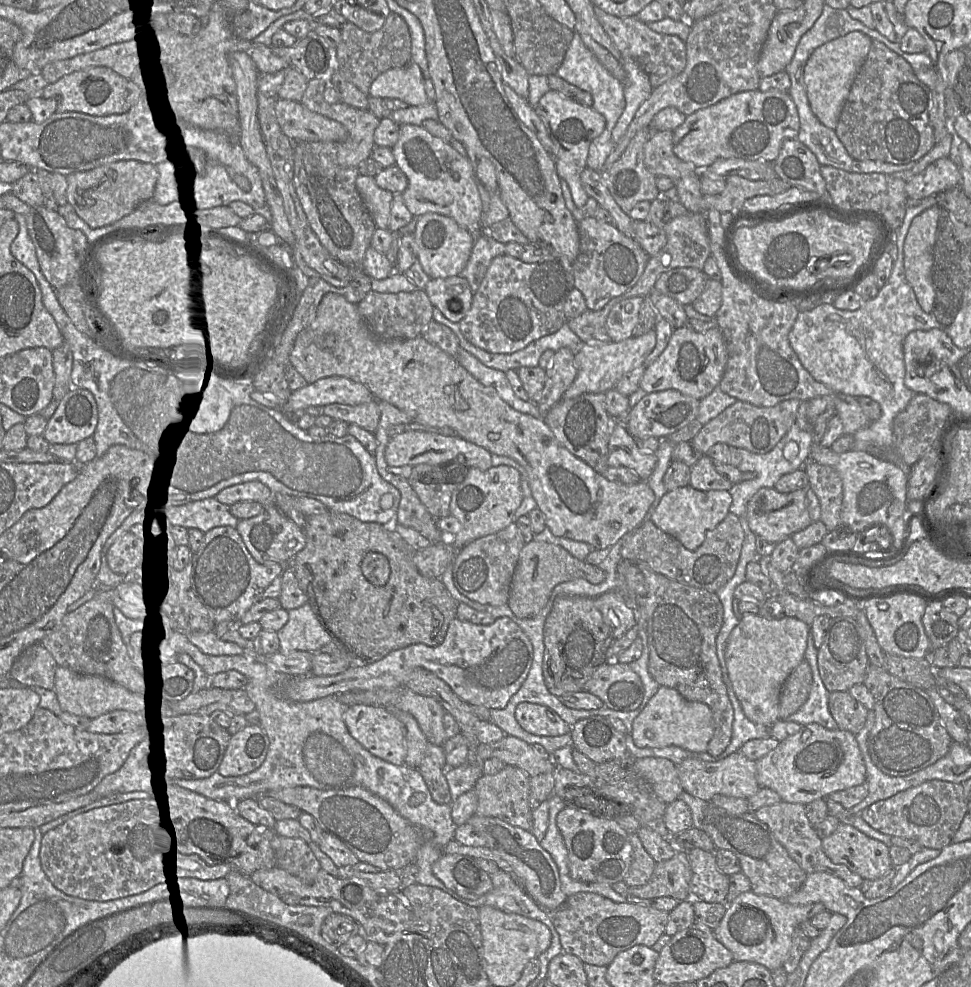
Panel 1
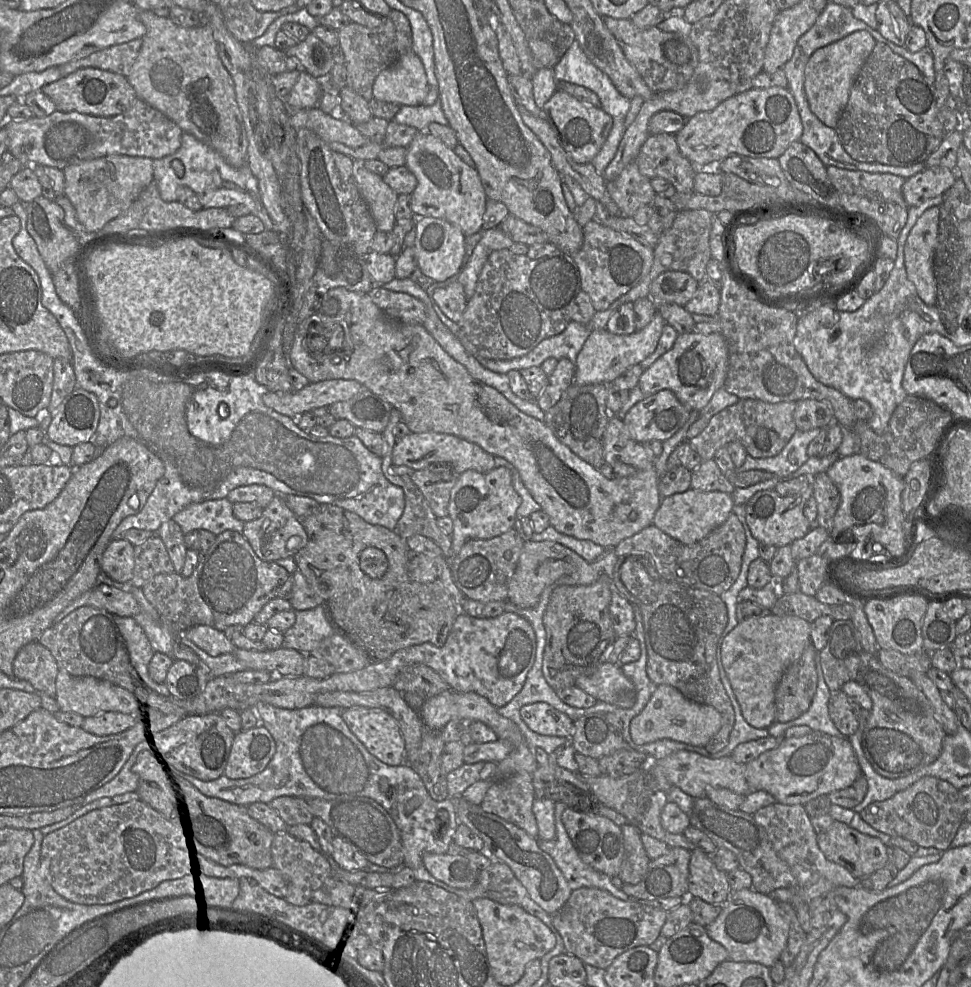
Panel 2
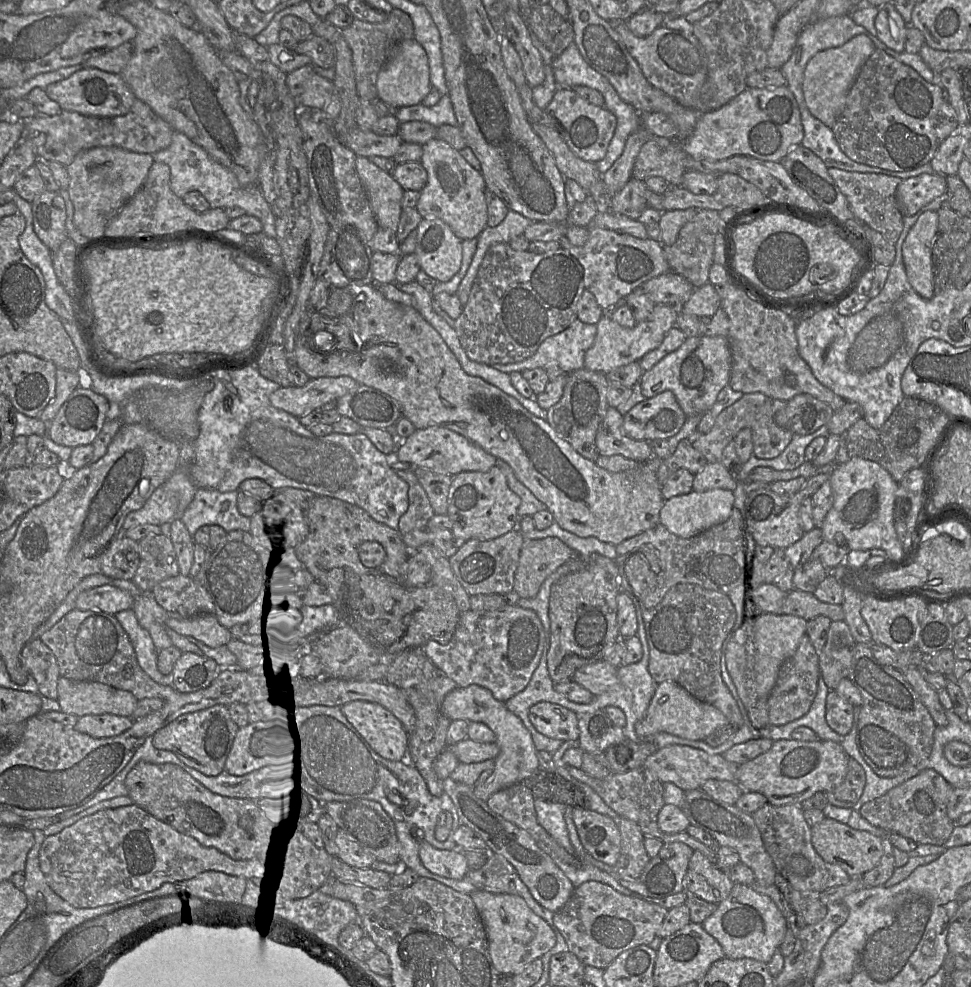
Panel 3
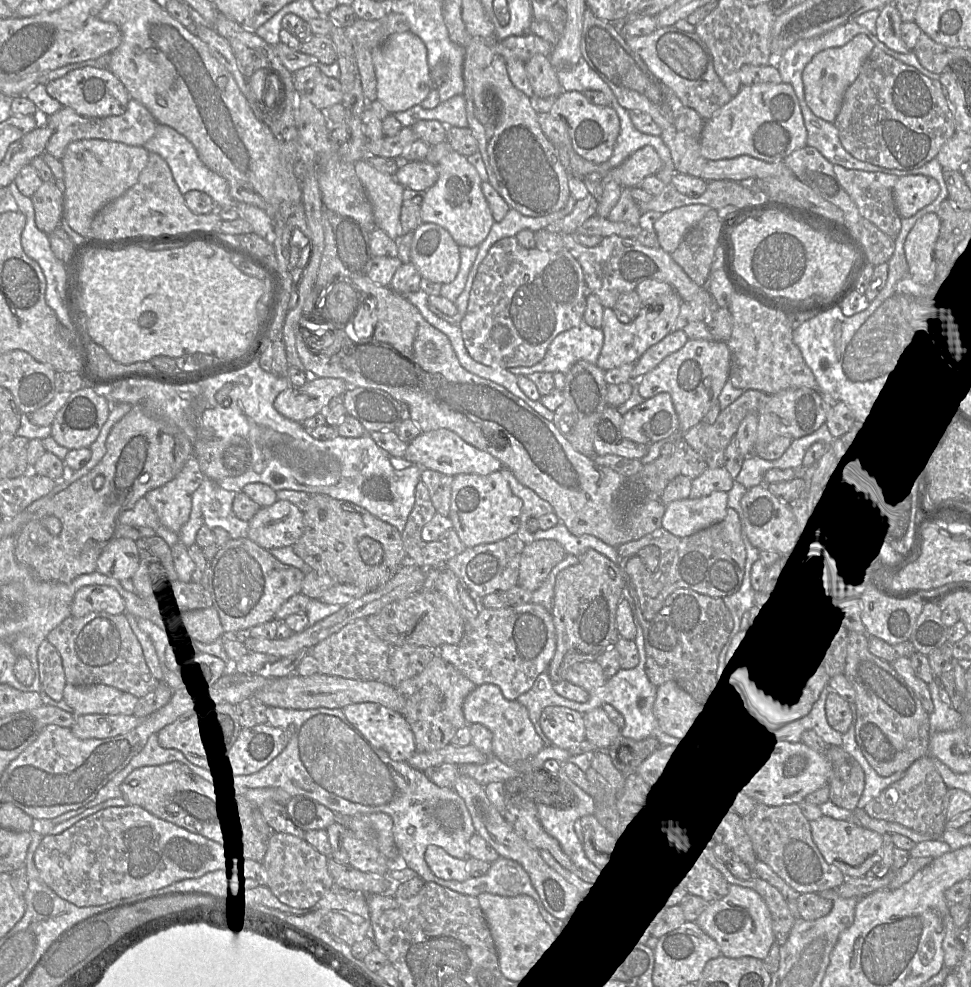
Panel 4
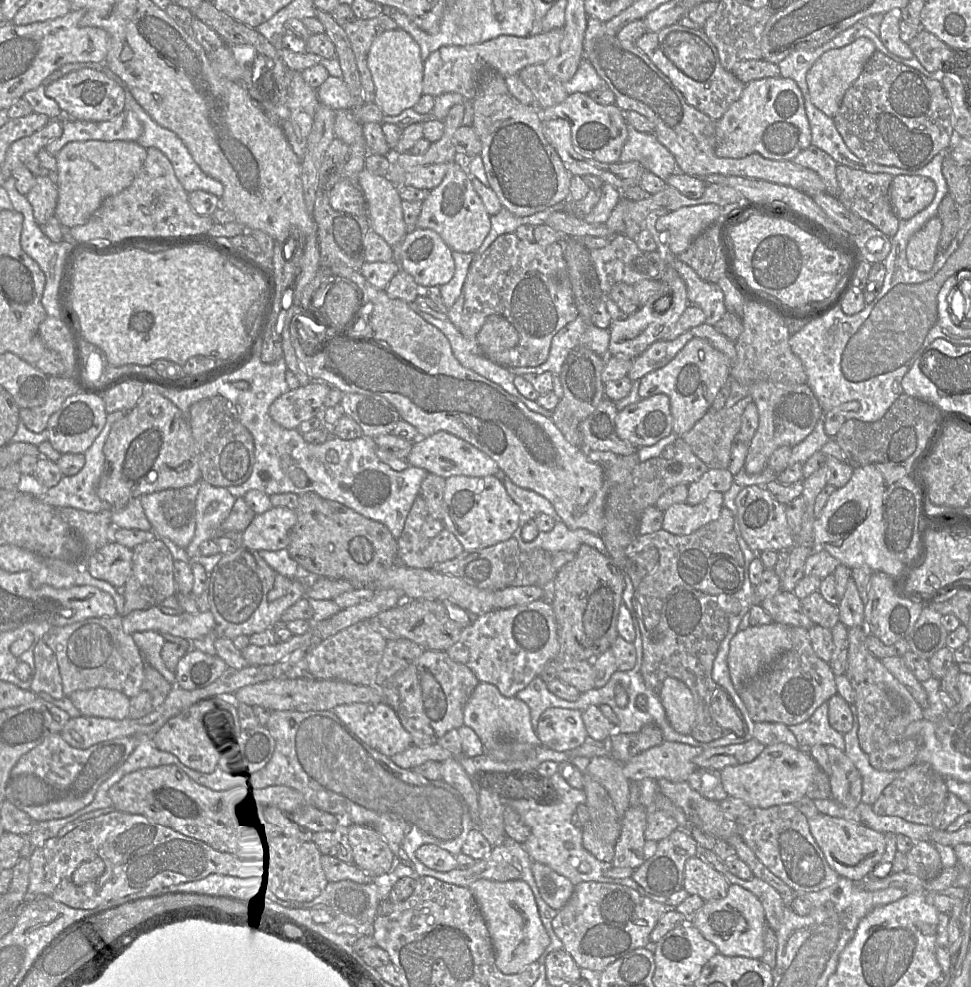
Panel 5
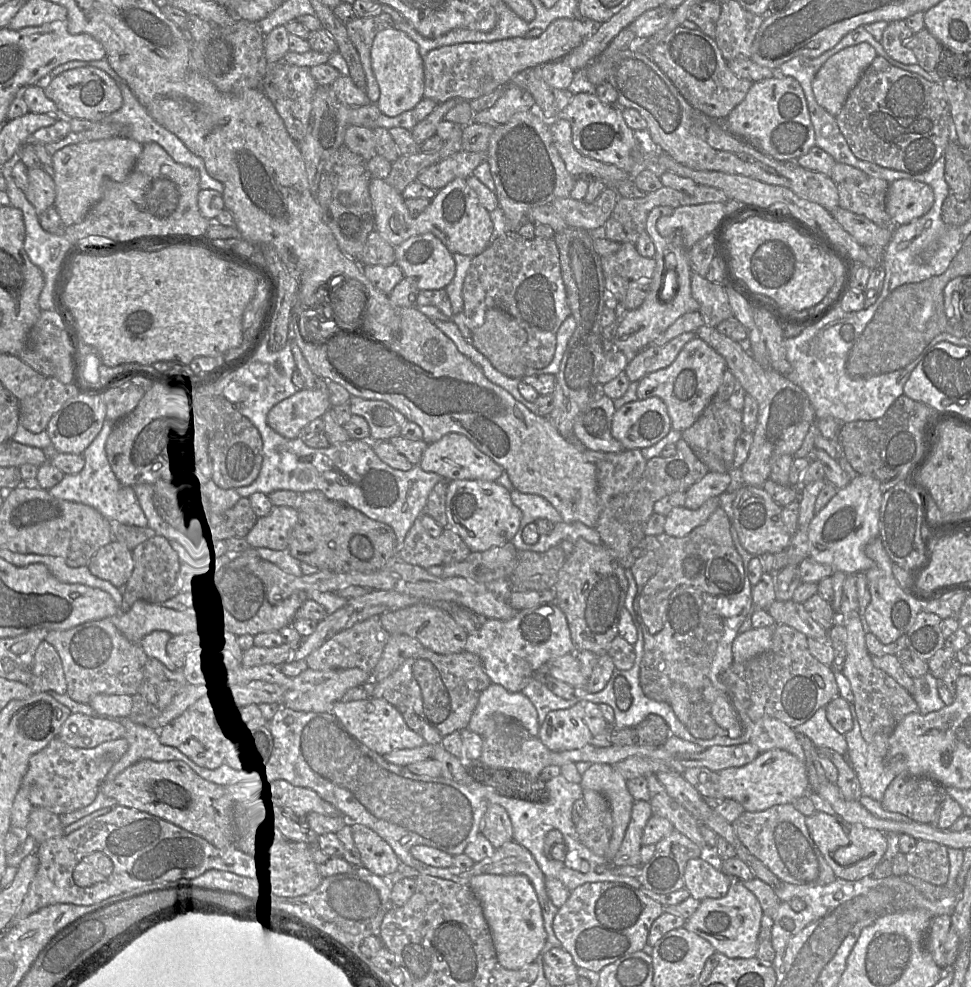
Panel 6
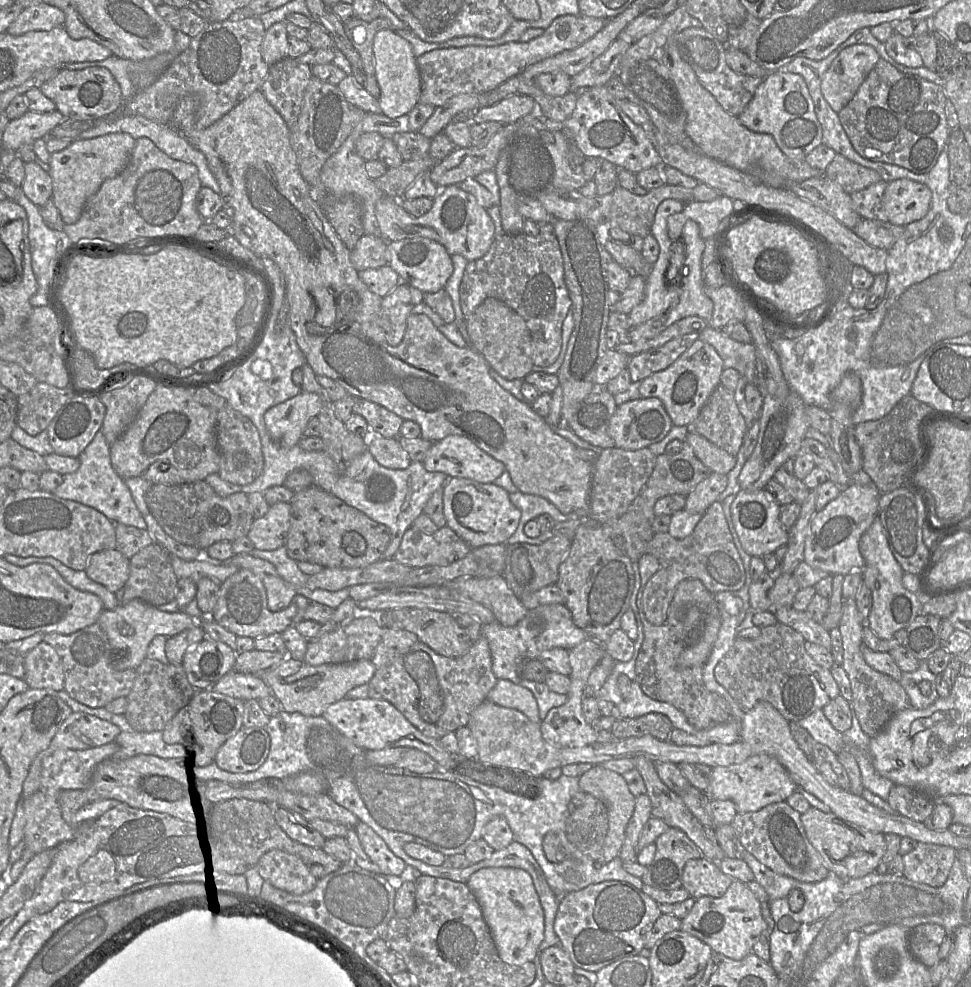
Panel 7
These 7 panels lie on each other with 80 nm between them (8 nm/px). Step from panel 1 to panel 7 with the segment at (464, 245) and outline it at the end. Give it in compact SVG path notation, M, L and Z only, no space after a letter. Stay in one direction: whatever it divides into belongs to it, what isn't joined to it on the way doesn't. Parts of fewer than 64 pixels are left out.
M414 237L388 242L389 264L399 275L400 282L415 287L423 293L435 293L445 288L454 267L446 248L429 238Z

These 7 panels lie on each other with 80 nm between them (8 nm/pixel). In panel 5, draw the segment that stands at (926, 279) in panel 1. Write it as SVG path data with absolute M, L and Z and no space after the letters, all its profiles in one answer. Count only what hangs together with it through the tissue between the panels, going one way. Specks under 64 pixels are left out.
M934 217L909 239L906 257L911 268L920 272L932 269L938 254L941 232L941 220Z

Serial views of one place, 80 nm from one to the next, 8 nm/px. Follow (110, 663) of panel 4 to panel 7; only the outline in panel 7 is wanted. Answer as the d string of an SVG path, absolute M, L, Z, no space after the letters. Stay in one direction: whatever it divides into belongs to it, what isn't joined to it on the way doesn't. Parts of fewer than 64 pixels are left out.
M97 623L68 635L47 633L43 642L59 655L64 673L64 691L75 701L91 708L103 708L114 699L130 693L136 669L116 670L112 667L107 635Z

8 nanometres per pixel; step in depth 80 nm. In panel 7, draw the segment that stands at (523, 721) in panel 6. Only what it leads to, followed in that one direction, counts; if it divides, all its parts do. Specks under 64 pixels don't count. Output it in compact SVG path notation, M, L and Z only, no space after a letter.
M498 679L486 700L502 707L518 710L532 722L540 723L538 706L533 694L519 683Z

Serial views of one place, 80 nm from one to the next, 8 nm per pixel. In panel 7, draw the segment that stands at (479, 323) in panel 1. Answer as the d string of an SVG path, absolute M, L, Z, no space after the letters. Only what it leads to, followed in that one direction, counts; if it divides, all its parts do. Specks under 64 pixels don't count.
M504 233L496 237L482 258L468 262L459 295L465 320L487 298L504 302L525 320L530 330L534 365L546 367L555 362L561 350L562 324L572 308L572 301L564 279L562 253L554 233L537 236Z

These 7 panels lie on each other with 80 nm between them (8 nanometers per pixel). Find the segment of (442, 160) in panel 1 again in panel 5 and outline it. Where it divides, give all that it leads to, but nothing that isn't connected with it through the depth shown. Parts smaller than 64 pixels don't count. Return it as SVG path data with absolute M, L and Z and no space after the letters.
M465 158L450 163L442 182L430 191L424 200L416 228L431 229L438 233L452 251L475 253L491 229L490 215L476 193L466 170Z

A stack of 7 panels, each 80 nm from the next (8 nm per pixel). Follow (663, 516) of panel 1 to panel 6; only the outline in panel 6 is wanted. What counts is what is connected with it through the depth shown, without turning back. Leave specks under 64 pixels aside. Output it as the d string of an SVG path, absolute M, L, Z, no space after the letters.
M712 497L695 510L690 510L685 506L673 508L666 516L664 532L675 538L682 538L705 523L719 506L719 497Z

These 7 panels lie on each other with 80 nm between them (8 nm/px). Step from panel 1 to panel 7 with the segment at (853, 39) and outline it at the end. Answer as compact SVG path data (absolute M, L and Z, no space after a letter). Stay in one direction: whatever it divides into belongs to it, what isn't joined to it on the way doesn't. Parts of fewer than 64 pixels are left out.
M855 44L843 49L833 60L821 80L823 97L838 113L858 91L880 56L868 44Z

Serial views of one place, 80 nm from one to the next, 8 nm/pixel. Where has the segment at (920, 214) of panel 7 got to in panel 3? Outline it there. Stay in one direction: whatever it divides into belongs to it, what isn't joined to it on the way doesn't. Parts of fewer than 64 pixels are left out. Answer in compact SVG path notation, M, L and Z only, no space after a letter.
M920 174L903 179L896 190L898 206L904 217L913 216L921 208L946 193L947 176Z

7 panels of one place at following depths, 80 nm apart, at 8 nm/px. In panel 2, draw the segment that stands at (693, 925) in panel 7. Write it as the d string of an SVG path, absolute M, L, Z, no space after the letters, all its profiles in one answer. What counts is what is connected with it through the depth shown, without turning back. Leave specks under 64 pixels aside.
M752 888L730 892L728 900L722 905L718 917L706 927L708 936L721 944L727 951L728 957L734 962L755 962L772 967L779 960L787 944L789 923L780 910L780 904L770 895L756 892Z

